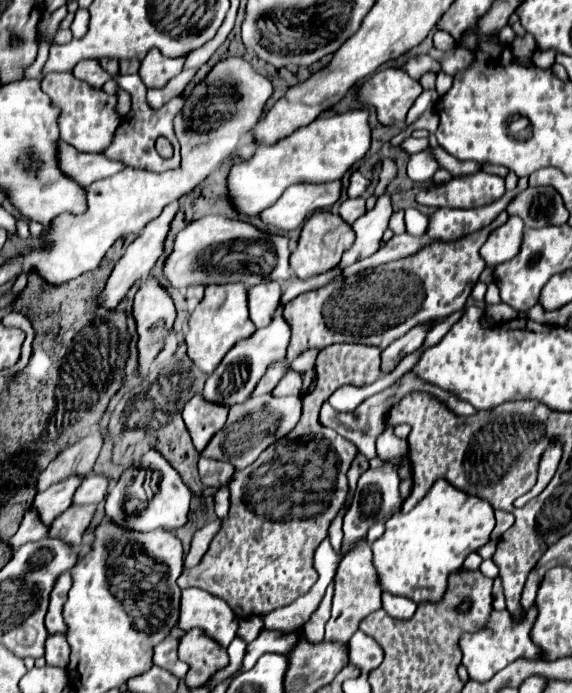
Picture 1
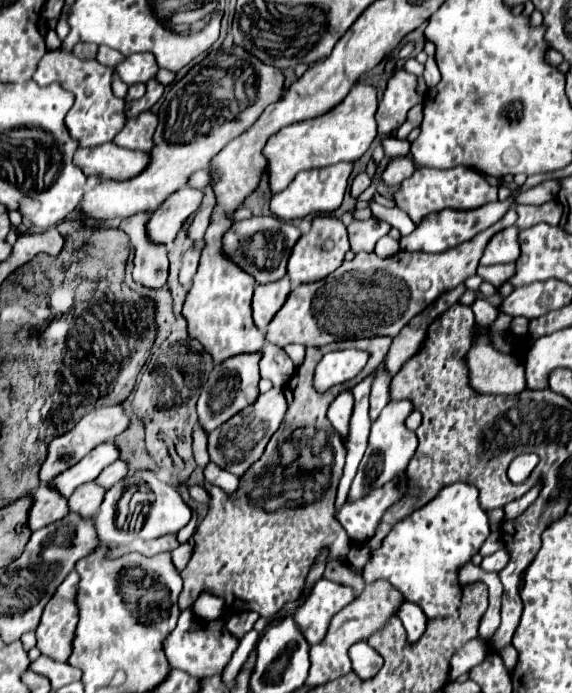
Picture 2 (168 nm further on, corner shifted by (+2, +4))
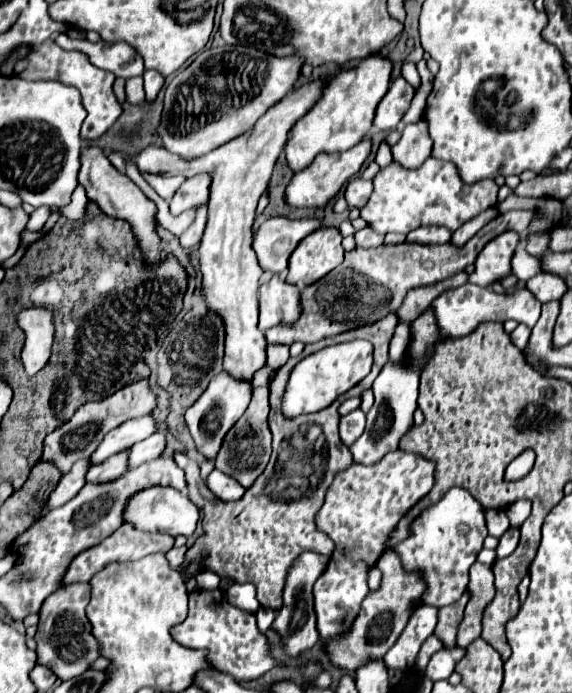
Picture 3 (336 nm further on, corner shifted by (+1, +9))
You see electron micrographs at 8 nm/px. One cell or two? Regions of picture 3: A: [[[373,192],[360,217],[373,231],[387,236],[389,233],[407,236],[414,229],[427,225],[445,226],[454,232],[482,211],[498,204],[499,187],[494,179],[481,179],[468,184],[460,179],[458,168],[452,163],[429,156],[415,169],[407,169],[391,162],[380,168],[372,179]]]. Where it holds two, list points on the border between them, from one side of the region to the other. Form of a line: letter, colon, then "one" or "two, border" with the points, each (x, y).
A: one

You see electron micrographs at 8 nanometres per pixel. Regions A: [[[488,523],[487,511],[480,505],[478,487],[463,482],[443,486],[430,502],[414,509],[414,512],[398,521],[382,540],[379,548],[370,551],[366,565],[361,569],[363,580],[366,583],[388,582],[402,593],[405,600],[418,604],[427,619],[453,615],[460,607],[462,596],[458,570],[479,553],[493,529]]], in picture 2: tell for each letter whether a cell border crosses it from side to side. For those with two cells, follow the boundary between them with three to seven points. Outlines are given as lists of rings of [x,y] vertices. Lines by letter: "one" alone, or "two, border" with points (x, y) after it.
A: one

